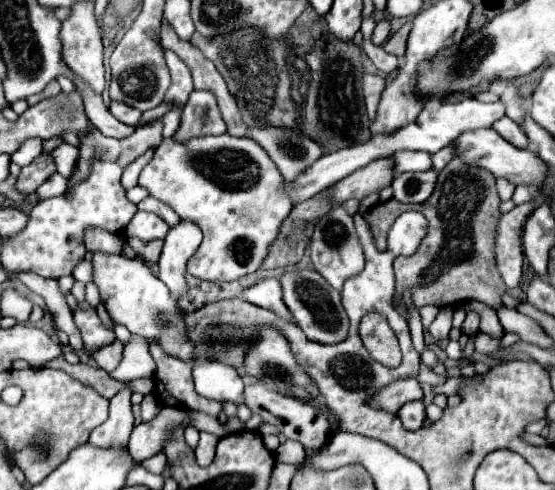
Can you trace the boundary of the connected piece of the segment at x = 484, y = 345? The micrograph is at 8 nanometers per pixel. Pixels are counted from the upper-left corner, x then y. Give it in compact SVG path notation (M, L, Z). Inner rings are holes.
M478 334L476 338L474 338L474 348L476 348L476 352L480 352L480 354L484 354L484 356L492 356L496 350L498 350L498 346L500 346L500 342L496 342L496 338L492 338L492 336L488 336L488 334Z

